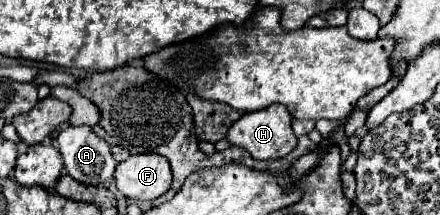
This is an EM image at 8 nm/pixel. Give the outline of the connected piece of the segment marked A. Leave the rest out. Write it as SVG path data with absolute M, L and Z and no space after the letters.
M69 126L67 130L61 130L57 136L57 146L65 162L65 172L85 186L103 186L109 184L115 172L117 162L111 156L111 146L103 142L89 126Z

